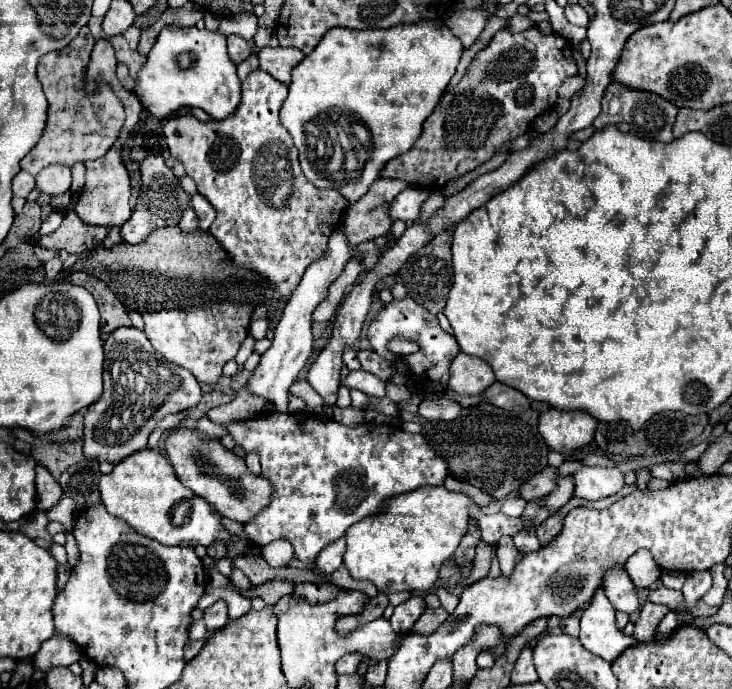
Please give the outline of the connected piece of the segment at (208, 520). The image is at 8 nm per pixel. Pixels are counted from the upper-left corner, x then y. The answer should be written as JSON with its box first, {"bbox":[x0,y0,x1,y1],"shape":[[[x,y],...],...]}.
{"bbox":[100,449,232,547],"shape":[[[144,449],[116,463],[108,475],[100,477],[100,495],[104,507],[112,515],[124,519],[134,531],[162,545],[184,543],[186,547],[208,547],[214,541],[222,541],[224,545],[232,541],[232,535],[222,525],[220,513],[176,479],[168,459],[160,451]]]}

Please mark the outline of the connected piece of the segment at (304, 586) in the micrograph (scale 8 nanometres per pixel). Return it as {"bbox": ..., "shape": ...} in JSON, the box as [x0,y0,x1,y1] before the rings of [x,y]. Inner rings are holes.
{"bbox":[294,583,336,603],"shape":[[[298,583],[294,593],[296,595],[306,595],[306,599],[312,601],[312,603],[324,603],[324,601],[330,601],[336,595],[336,593],[318,593],[316,583]]]}

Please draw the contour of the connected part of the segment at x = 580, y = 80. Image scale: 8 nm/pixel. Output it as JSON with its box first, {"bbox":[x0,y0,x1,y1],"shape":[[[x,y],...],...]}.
{"bbox":[560,75,584,99],"shape":[[[574,75],[574,77],[570,77],[570,79],[566,79],[564,83],[562,83],[562,87],[560,87],[560,97],[568,97],[568,99],[572,99],[582,87],[584,87],[584,77],[580,77],[580,75]]]}

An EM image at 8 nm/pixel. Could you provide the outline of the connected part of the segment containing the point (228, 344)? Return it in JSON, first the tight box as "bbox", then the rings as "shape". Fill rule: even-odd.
{"bbox":[144,303,252,385],"shape":[[[216,303],[212,307],[198,307],[196,311],[158,311],[146,313],[144,317],[144,333],[154,345],[154,349],[170,363],[188,369],[200,383],[214,385],[226,361],[234,359],[242,341],[248,335],[252,305],[236,305],[236,303]]]}

